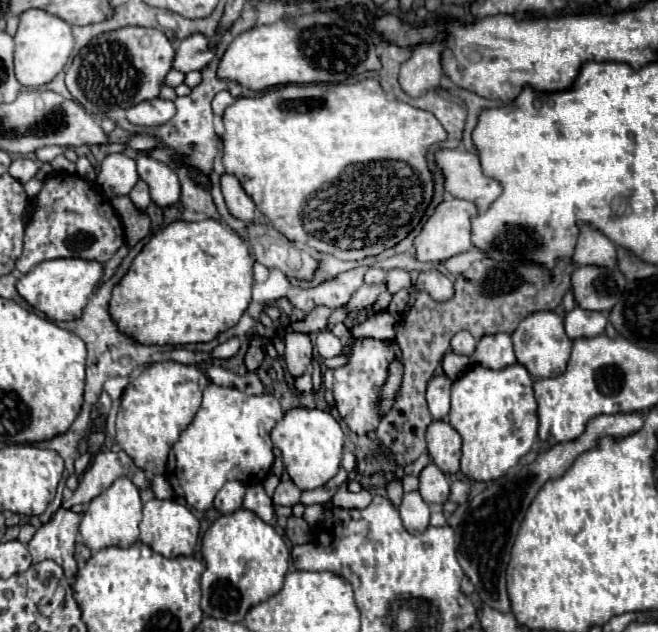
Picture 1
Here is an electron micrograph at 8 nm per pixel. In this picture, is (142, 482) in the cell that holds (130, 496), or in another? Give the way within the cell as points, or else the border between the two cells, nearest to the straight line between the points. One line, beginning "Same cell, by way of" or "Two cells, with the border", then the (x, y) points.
Two cells, with the border (86, 505), (90, 504), (94, 497), (106, 491), (120, 477), (128, 477), (143, 492)

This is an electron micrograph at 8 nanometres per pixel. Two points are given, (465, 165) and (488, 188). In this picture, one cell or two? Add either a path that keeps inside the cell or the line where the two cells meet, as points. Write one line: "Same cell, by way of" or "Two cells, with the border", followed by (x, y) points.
Same cell, by way of (487, 189)

